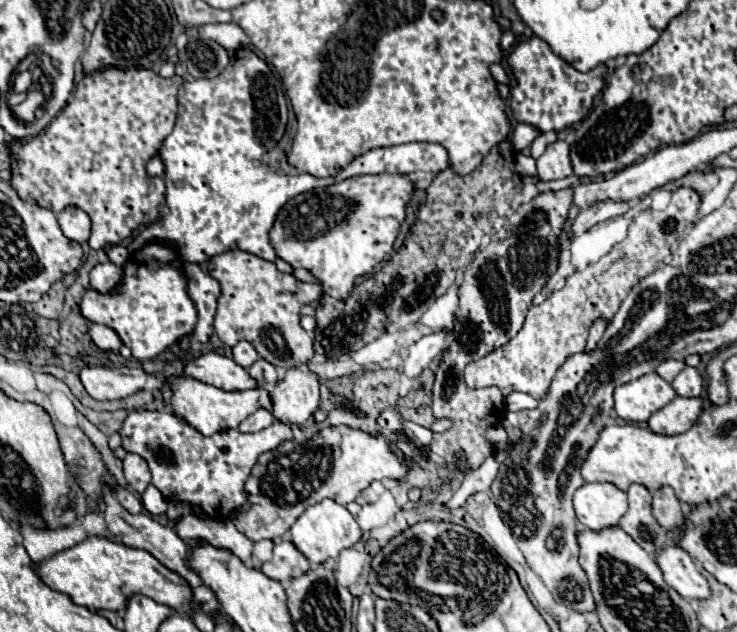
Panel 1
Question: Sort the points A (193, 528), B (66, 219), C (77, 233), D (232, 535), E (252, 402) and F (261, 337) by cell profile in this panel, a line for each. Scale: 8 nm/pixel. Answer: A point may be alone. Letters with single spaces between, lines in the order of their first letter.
A D
B C
E
F

